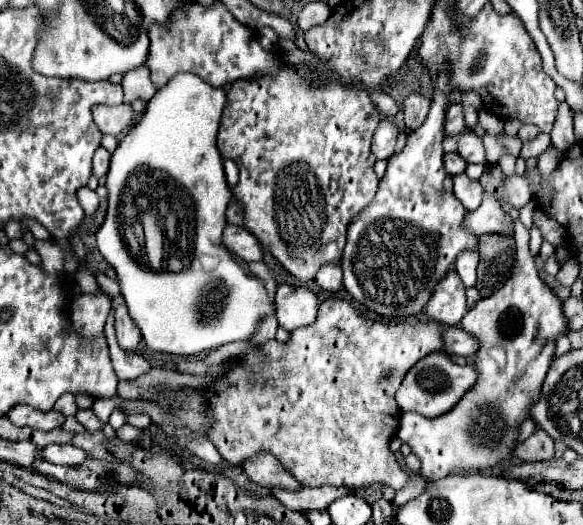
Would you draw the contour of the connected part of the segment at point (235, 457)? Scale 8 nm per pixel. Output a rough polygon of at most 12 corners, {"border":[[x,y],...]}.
{"border":[[438,321],[314,325],[222,363],[152,367],[122,399],[184,387],[236,467],[272,451],[302,485],[408,473],[394,393]]}

